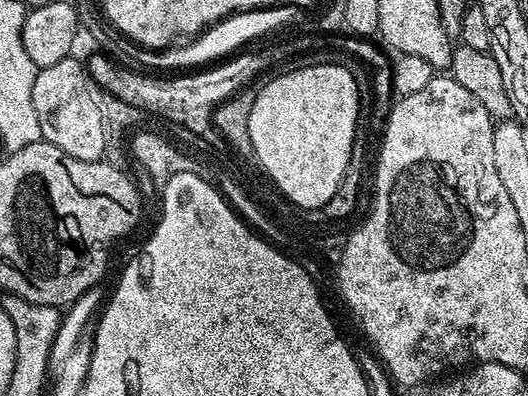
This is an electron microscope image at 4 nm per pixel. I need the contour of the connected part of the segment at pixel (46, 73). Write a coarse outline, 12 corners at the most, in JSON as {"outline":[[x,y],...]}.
{"outline":[[69,57],[39,68],[43,142],[103,160],[100,88]]}

